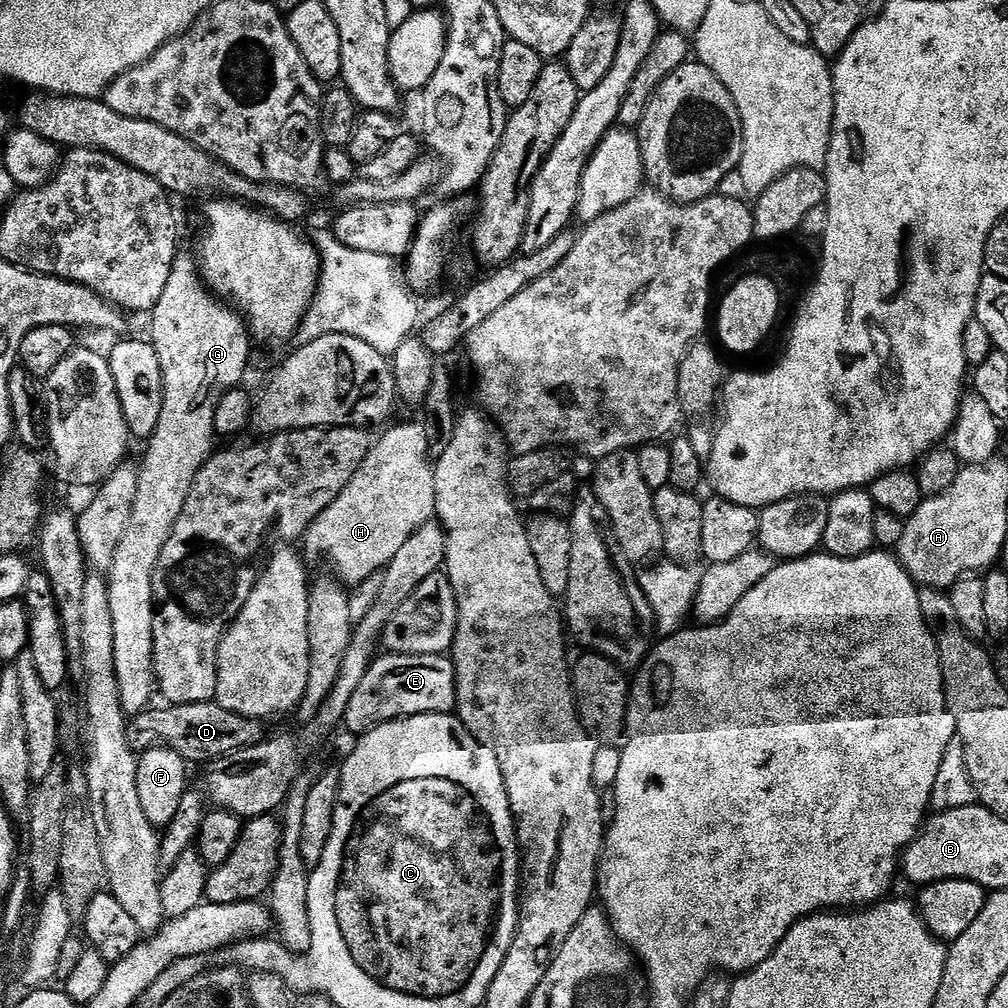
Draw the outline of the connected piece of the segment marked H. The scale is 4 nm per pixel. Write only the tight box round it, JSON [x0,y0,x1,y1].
[304,424,436,586]

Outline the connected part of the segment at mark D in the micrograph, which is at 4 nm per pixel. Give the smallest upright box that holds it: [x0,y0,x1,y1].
[128,700,266,765]

